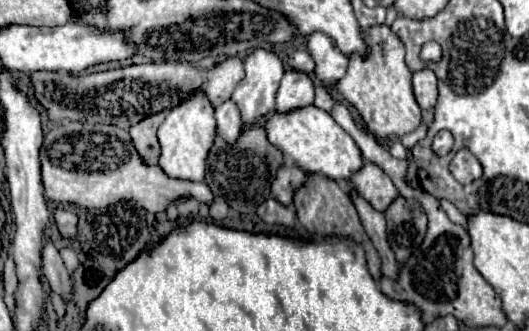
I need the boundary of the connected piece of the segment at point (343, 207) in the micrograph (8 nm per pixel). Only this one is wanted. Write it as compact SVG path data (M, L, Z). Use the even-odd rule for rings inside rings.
M309 174L307 176L307 182L303 186L299 186L295 190L295 196L293 196L293 202L295 202L295 208L297 208L297 218L299 222L309 230L309 232L317 232L317 234L337 234L337 236L351 236L353 240L361 242L361 246L365 248L365 258L367 258L367 268L371 272L371 276L375 280L381 278L381 262L379 262L379 254L377 250L373 248L371 240L367 238L363 226L361 226L361 220L357 216L357 210L349 198L349 194L331 178L323 176L323 174Z

